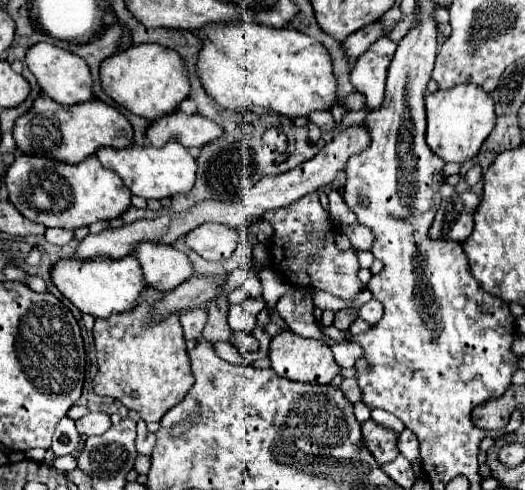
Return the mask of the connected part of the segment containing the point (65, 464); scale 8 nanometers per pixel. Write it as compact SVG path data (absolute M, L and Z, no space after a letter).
M64 455L64 457L56 457L54 459L54 467L60 471L72 471L77 467L77 458L74 455Z

